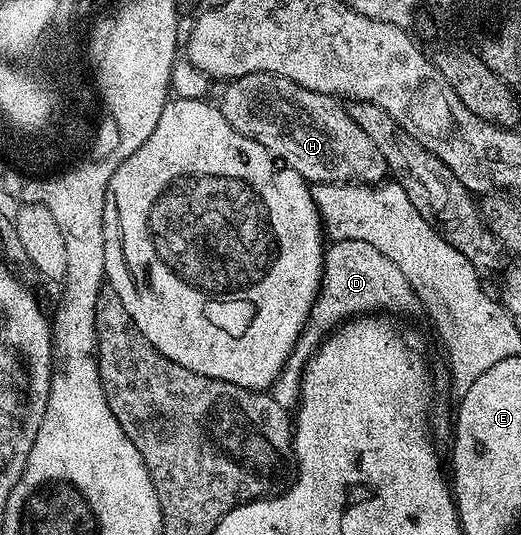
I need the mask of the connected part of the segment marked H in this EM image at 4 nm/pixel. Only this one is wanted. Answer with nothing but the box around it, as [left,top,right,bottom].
[220,72,388,185]

